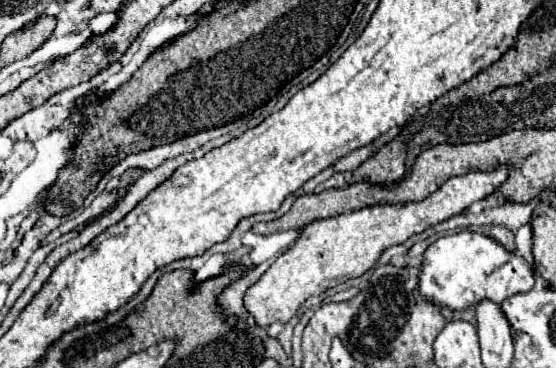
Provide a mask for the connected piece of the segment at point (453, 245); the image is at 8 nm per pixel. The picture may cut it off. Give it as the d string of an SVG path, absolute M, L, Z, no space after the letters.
M459 232L433 242L423 256L419 268L419 292L423 300L453 312L463 312L469 306L477 306L483 298L501 304L505 298L529 292L535 284L531 262L515 256L499 246L495 240L477 232Z

